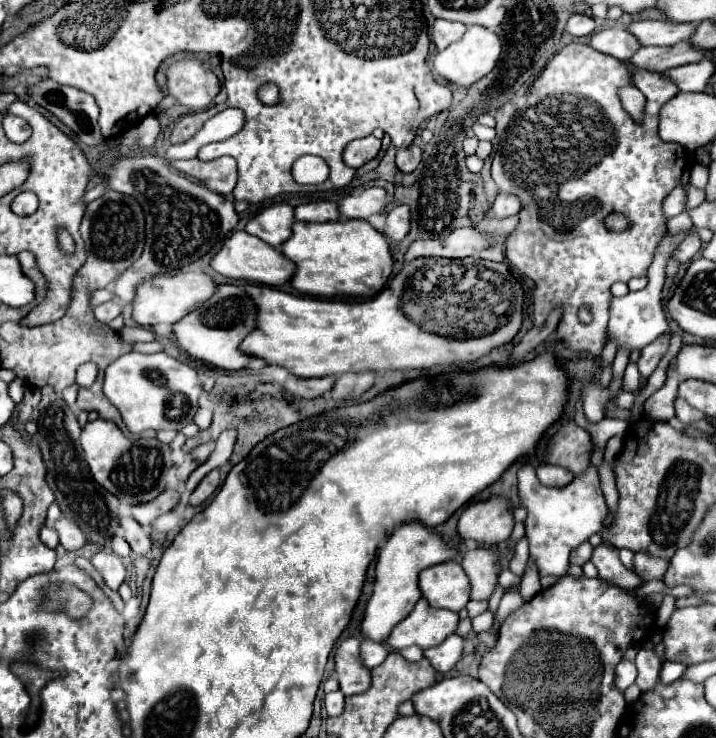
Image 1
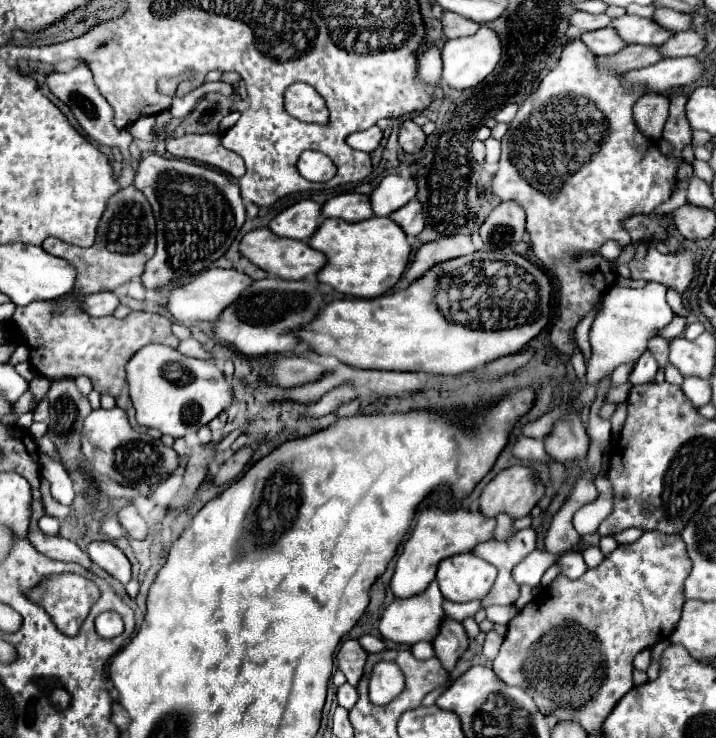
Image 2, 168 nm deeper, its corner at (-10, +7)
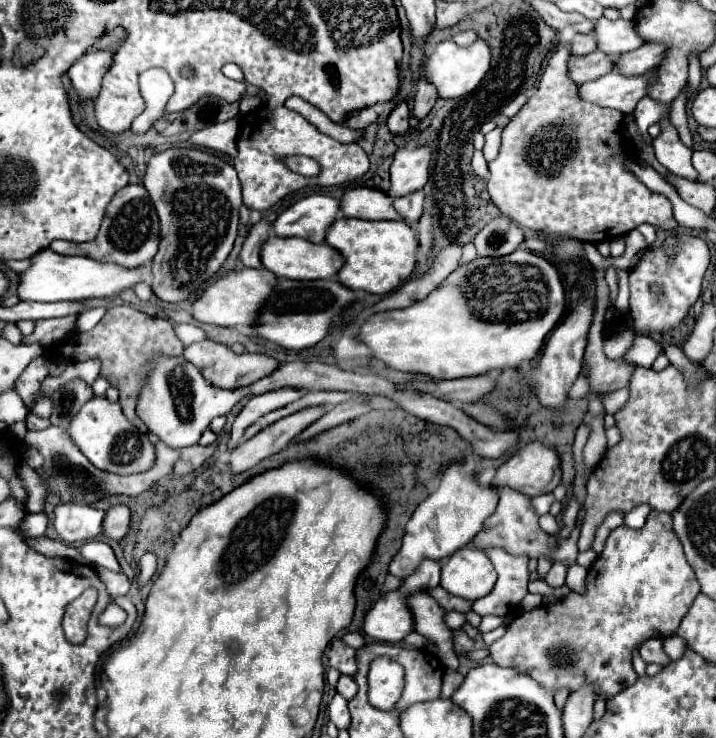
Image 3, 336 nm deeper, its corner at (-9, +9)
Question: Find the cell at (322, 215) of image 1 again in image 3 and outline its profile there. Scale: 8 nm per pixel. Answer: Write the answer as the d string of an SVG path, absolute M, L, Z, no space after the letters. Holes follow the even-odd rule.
M353 188L341 198L341 214L361 220L403 220L393 208L393 198L373 188Z

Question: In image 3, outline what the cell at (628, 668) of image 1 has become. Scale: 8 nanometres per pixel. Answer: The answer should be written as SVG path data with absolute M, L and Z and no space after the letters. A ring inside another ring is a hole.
M651 638L647 640L643 646L641 646L641 656L643 660L649 664L649 662L655 662L655 664L661 664L661 666L667 666L671 660L669 656L665 654L663 650L663 640L659 638Z

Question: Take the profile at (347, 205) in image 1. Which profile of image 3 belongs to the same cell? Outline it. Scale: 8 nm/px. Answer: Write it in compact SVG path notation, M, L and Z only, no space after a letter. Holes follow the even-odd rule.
M427 144L405 146L393 154L391 164L391 196L405 196L421 190L429 180L431 148Z

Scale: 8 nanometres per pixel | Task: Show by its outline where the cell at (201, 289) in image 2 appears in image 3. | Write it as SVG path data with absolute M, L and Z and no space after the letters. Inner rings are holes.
M245 268L243 272L235 270L227 276L215 280L203 296L193 304L193 318L199 322L215 324L215 326L247 326L253 328L259 322L259 310L263 310L263 302L271 296L271 290L277 286L277 276L265 268L253 270Z

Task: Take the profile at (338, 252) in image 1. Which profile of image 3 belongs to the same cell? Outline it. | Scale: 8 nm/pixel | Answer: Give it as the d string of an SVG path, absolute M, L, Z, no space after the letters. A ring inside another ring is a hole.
M339 218L329 230L325 242L337 248L345 256L345 264L339 270L337 278L343 286L351 290L363 290L371 294L389 294L397 290L405 280L411 278L417 264L417 238L409 224L395 220L357 220L357 218Z

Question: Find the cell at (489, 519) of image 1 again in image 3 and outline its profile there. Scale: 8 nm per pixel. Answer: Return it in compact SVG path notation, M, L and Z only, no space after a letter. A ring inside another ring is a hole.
M533 440L525 444L517 454L513 454L503 466L499 466L493 486L509 486L531 498L539 494L553 492L561 476L561 460L553 446Z

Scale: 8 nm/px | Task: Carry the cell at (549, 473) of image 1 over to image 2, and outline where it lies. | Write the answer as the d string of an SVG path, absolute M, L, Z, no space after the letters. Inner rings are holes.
M572 410L560 424L554 426L552 434L544 440L548 456L556 462L582 462L588 454L590 438L580 422L576 410Z

